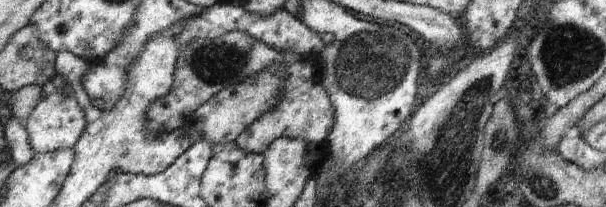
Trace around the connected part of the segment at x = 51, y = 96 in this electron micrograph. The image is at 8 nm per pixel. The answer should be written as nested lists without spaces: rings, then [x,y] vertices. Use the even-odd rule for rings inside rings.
[[[56,74],[44,84],[40,95],[41,98],[35,110],[23,120],[31,148],[36,153],[73,149],[87,125],[84,112],[75,98],[74,90],[67,80],[60,74]]]

